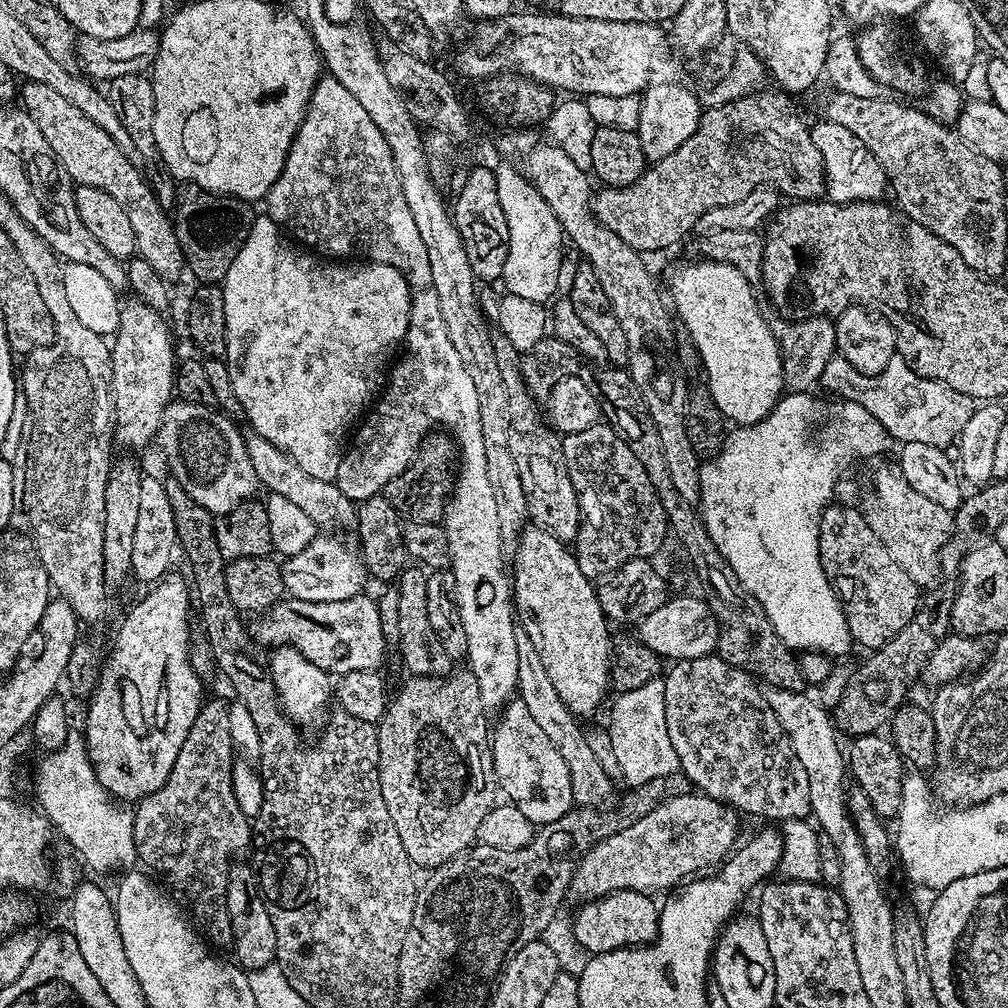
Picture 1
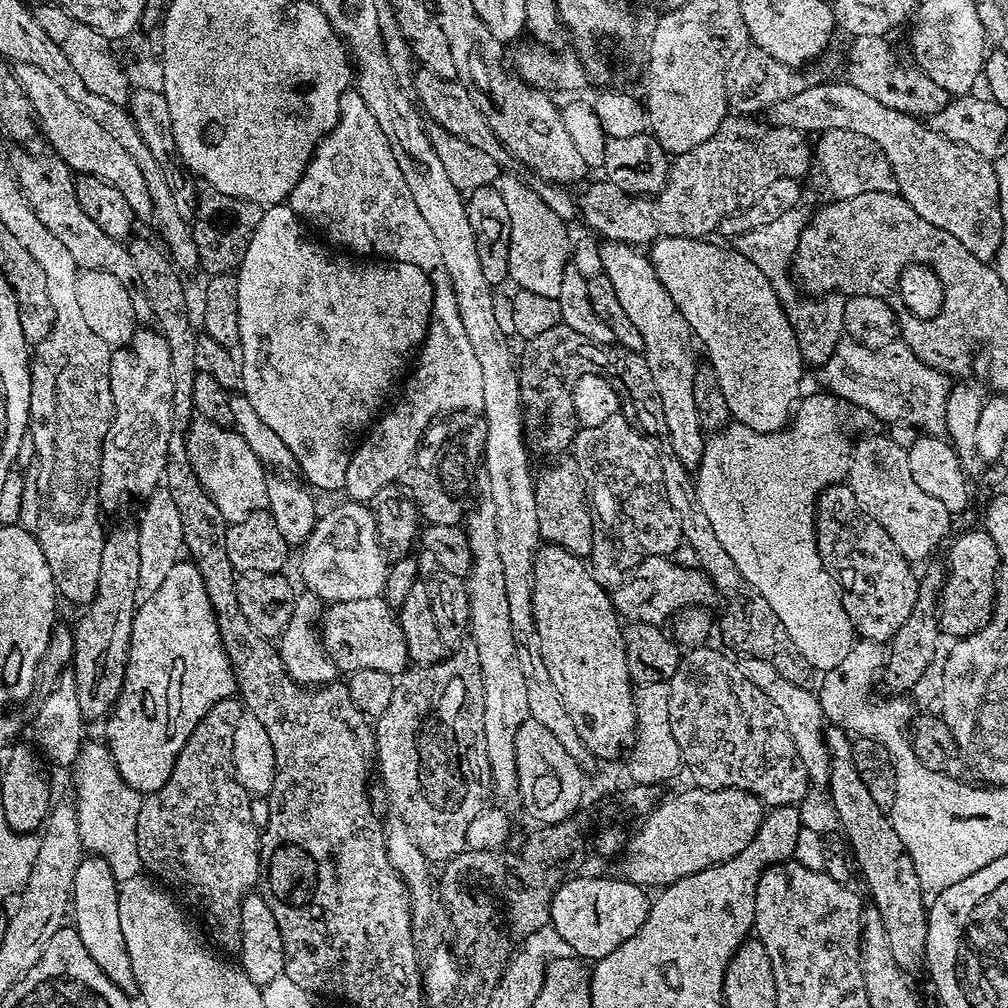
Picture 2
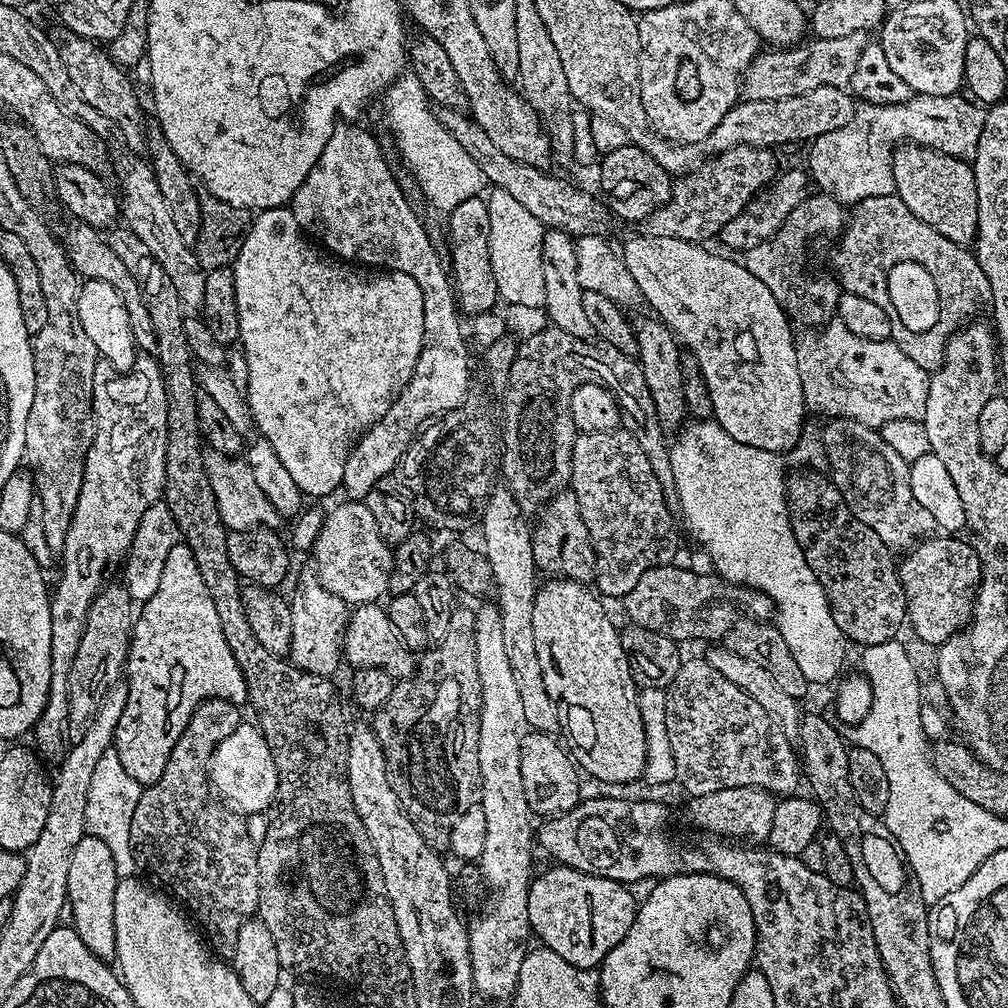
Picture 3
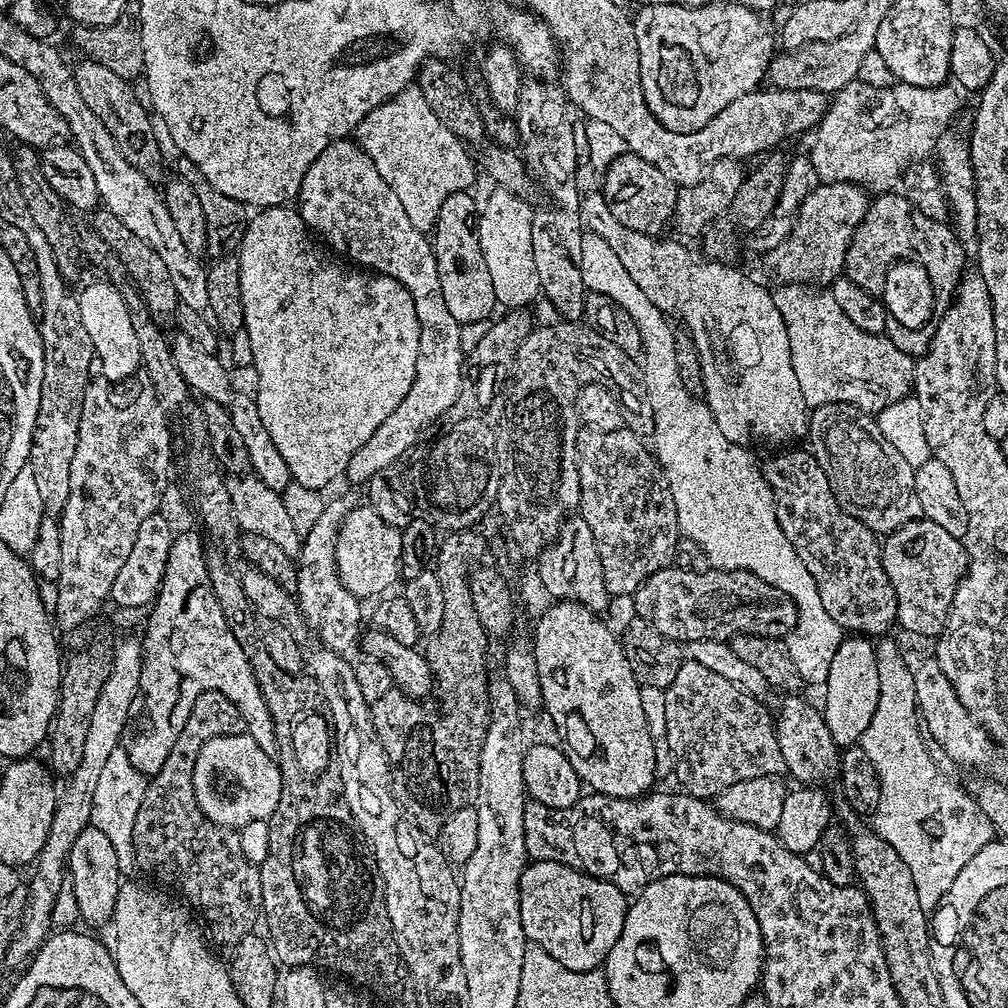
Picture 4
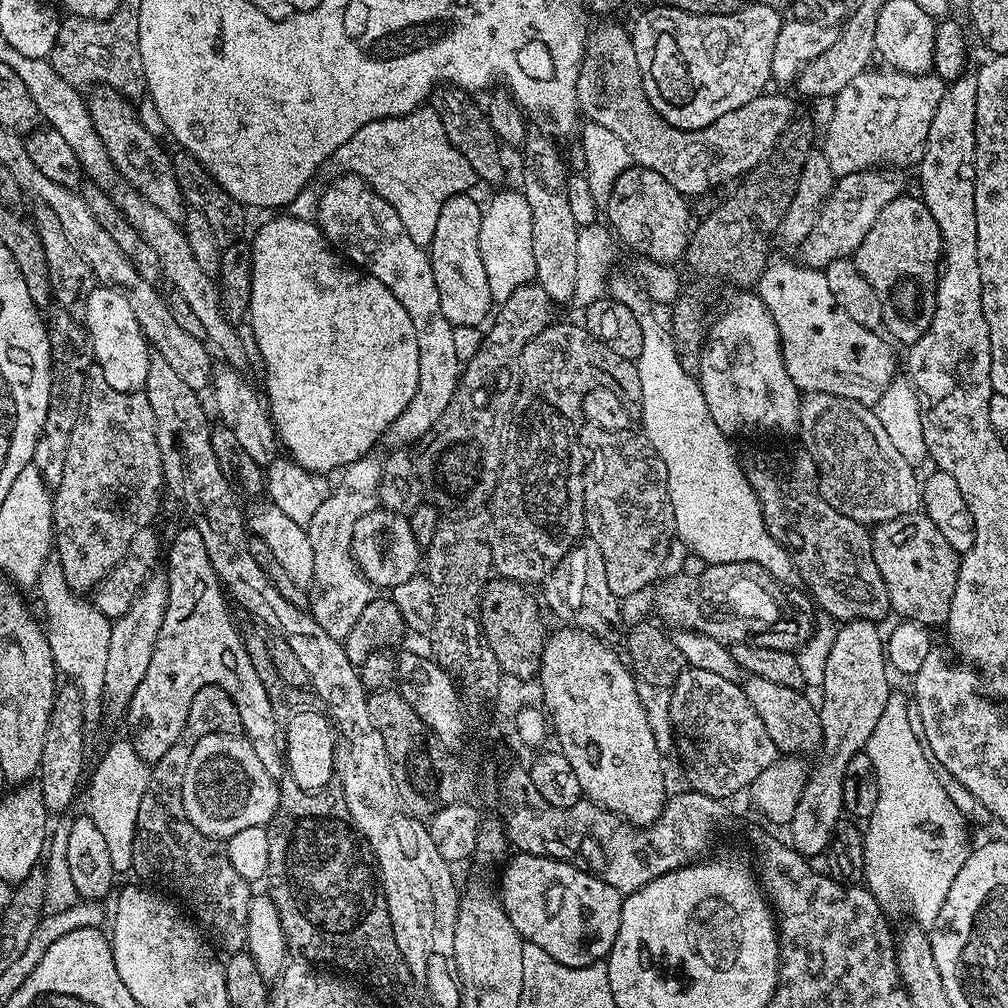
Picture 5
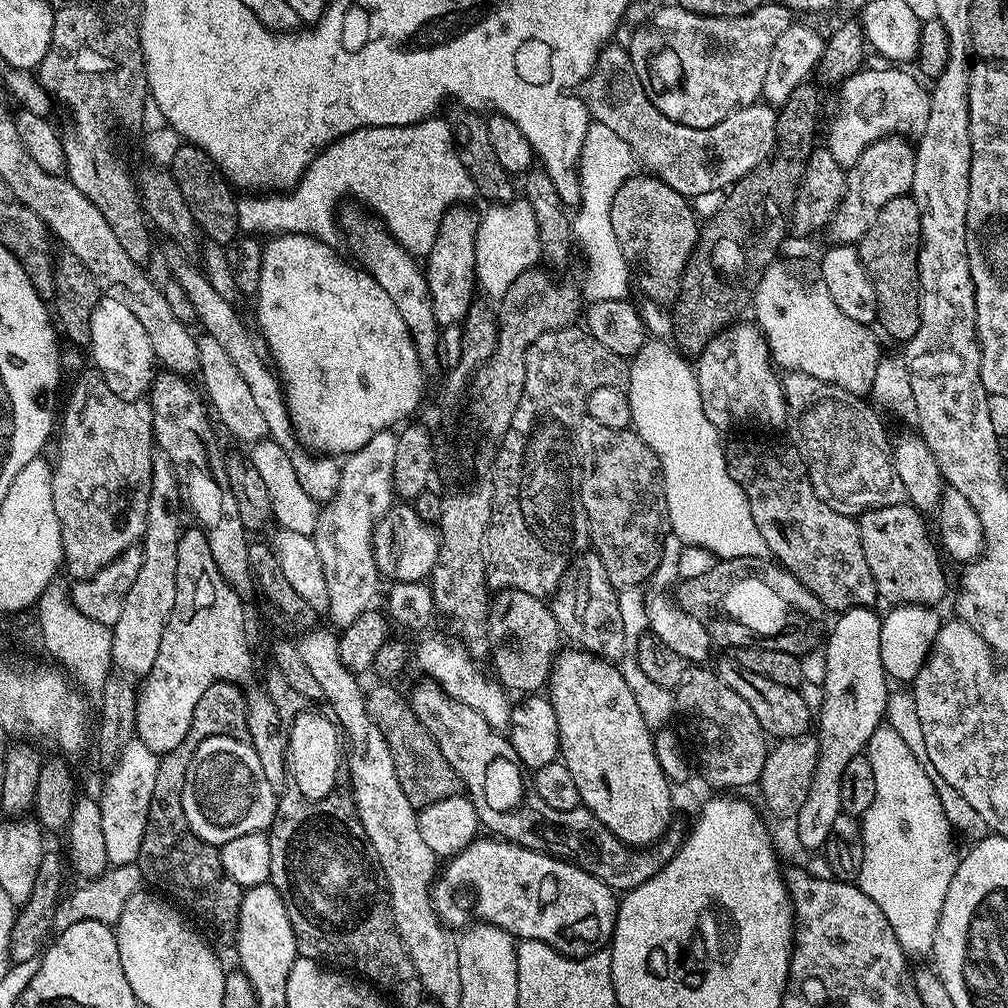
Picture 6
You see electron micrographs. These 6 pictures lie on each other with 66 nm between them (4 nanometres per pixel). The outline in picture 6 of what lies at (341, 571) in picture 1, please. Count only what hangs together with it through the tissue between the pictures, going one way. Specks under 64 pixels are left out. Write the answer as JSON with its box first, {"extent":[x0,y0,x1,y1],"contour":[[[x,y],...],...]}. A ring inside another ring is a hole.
{"extent":[372,502,440,584],"contour":[[[408,502],[397,503],[376,524],[372,535],[374,562],[385,581],[401,584],[402,582],[424,582],[438,562],[440,533],[431,523],[425,523],[418,516],[413,505]]]}

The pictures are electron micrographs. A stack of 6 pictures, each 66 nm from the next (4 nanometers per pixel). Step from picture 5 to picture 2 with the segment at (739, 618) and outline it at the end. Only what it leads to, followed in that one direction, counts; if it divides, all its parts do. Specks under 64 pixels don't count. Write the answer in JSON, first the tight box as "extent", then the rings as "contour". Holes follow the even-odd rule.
{"extent":[610,556,712,625],"contour":[[[655,556],[654,558],[646,558],[637,568],[633,568],[631,572],[625,576],[624,581],[621,582],[616,588],[611,589],[610,597],[612,599],[612,607],[615,608],[617,617],[621,621],[627,622],[629,624],[650,624],[650,625],[663,625],[664,623],[671,621],[672,617],[676,615],[676,613],[682,611],[683,608],[694,608],[697,606],[704,606],[707,605],[707,600],[712,596],[712,584],[710,581],[707,580],[706,577],[703,576],[700,572],[695,572],[694,569],[688,568],[692,566],[685,566],[683,563],[677,562],[678,564],[672,565],[671,559],[668,556]]]}

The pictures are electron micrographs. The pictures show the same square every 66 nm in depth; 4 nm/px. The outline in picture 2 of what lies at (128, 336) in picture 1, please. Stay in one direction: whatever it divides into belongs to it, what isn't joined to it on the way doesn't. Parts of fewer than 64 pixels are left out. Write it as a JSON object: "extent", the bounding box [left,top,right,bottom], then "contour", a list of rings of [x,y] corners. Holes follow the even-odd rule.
{"extent":[98,329,174,509],"contour":[[[137,329],[131,335],[129,348],[127,357],[113,355],[109,359],[106,372],[113,412],[112,416],[110,412],[100,446],[98,504],[101,509],[114,507],[128,495],[147,497],[161,483],[168,455],[168,427],[174,424],[172,371],[165,340],[155,329]]]}

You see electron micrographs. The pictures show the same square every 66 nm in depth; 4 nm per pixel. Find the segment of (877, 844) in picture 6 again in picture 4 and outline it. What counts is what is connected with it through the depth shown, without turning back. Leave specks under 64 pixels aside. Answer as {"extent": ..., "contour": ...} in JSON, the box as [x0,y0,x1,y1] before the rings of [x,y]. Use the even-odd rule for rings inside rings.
{"extent":[859,638,994,910],"contour":[[[884,638],[876,644],[876,665],[880,693],[878,694],[878,710],[874,710],[874,718],[870,718],[870,726],[866,726],[866,734],[862,734],[859,748],[870,754],[870,762],[874,762],[874,770],[878,770],[878,778],[882,786],[882,798],[878,802],[878,810],[874,814],[875,832],[894,848],[906,862],[910,874],[916,883],[918,898],[925,910],[934,910],[940,900],[954,886],[954,878],[982,850],[982,846],[993,843],[994,829],[976,801],[952,780],[947,780],[940,773],[934,757],[928,753],[925,733],[922,731],[920,713],[916,707],[914,694],[914,678],[916,673],[913,665],[908,665],[906,657],[894,641]]]}

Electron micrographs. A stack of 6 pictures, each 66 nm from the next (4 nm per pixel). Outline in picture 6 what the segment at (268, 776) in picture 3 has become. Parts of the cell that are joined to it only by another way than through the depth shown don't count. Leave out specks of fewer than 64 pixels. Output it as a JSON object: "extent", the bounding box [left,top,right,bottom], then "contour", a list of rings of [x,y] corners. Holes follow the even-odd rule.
{"extent":[179,736,277,846],"contour":[[[211,736],[194,750],[186,770],[179,808],[186,814],[186,822],[199,840],[219,846],[233,838],[242,838],[242,834],[269,829],[275,818],[277,801],[277,789],[266,782],[260,755],[248,740]]]}

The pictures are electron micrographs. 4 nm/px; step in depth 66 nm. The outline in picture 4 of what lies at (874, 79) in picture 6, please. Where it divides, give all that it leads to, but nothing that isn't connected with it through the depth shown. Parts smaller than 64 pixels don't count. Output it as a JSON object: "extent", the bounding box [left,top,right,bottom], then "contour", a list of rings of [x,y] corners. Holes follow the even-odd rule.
{"extent":[810,83,959,194],"contour":[[[897,83],[894,92],[898,95],[892,100],[892,112],[887,112],[884,108],[871,108],[868,104],[863,104],[856,96],[840,94],[831,101],[830,109],[825,114],[815,129],[814,137],[816,141],[812,144],[810,157],[819,179],[826,184],[856,184],[858,187],[867,190],[872,194],[888,194],[892,188],[901,183],[906,169],[923,152],[928,156],[933,155],[937,142],[942,140],[948,133],[959,108],[959,91],[949,86],[934,88],[919,88],[918,86]]]}

